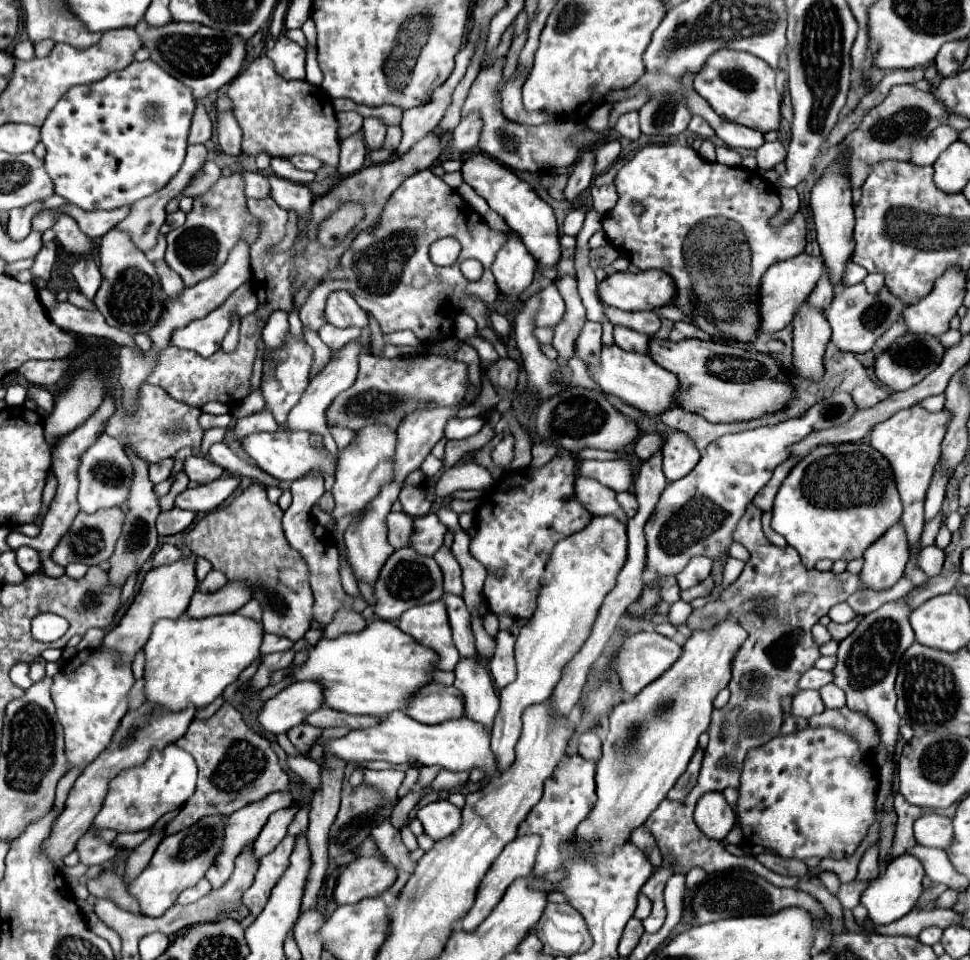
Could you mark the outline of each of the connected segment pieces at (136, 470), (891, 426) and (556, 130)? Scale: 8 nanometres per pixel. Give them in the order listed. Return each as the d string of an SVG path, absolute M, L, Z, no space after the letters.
M125 447L131 463L133 463L133 485L129 489L129 501L127 501L127 511L125 511L125 521L123 521L123 533L117 539L115 551L109 557L111 569L109 569L109 585L113 587L123 587L127 577L131 573L137 573L141 565L153 555L157 549L157 529L155 529L155 519L159 515L159 497L153 493L153 483L147 477L149 463L143 461L137 453L133 453L129 447Z
M913 405L905 411L895 413L887 421L881 421L879 425L873 427L873 433L871 433L869 445L873 449L877 449L889 461L889 465L893 469L897 491L899 491L901 503L903 503L901 521L905 525L911 547L919 541L921 531L923 531L923 523L925 523L923 521L923 503L925 503L927 489L931 485L931 477L935 473L935 465L941 455L945 421L949 421L949 415L945 413L945 409L939 413L929 413L929 411L921 409L919 405Z
M505 57L497 59L489 69L481 71L475 83L469 89L469 95L465 99L465 105L461 109L461 117L467 117L469 113L479 113L483 121L481 137L479 137L479 151L501 165L517 171L529 171L537 173L545 167L569 167L577 161L579 149L577 145L569 145L569 139L585 129L583 123L573 123L573 121L553 121L553 123L543 123L543 125L519 125L509 119L499 109L499 83L503 77L503 67L505 67Z

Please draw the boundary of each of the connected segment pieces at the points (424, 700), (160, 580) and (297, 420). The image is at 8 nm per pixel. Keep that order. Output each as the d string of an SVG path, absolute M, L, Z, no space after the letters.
M429 683L417 691L405 713L425 725L439 725L443 721L461 719L465 715L463 693L455 687Z
M181 559L173 565L163 565L161 569L151 569L145 575L145 581L137 593L137 597L133 599L131 607L127 609L127 613L123 615L123 619L119 621L119 625L115 625L109 633L105 633L101 649L111 649L119 653L119 663L121 665L129 665L133 663L135 655L143 649L145 641L149 639L149 629L153 627L153 621L157 619L177 619L185 613L191 595L197 589L197 579L195 579L195 559Z
M357 343L345 345L345 347L339 351L339 359L331 361L319 375L315 375L315 377L309 381L309 385L307 385L307 389L305 389L301 401L291 409L287 421L283 423L283 429L319 433L319 435L323 437L323 443L329 453L333 456L337 456L338 449L327 428L325 411L327 411L327 407L331 405L331 401L333 401L341 391L345 391L345 389L349 389L349 385L353 385L353 381L355 381L355 377L357 377L357 357L359 357L359 353L365 353L365 351L367 351L367 349L361 349Z

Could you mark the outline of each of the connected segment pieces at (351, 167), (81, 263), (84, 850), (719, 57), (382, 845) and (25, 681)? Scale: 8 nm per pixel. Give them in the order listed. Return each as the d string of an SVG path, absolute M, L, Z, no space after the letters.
M355 133L355 137L347 137L341 143L341 159L337 165L337 173L339 177L347 177L357 173L363 167L367 149L363 142L363 133Z
M89 255L89 257L79 257L73 267L71 267L71 273L79 285L79 291L87 297L87 299L93 299L99 285L101 285L101 273L99 273L99 261L95 255Z
M89 829L79 841L77 841L77 851L79 851L79 859L83 865L91 867L91 865L99 865L99 863L105 863L109 859L115 857L117 849L103 841L101 837L95 835L95 829Z
M717 51L695 75L693 87L701 97L709 101L715 113L733 123L741 123L745 127L757 129L761 133L777 131L781 121L781 95L775 89L775 71L761 59L751 53Z
M383 821L377 825L377 829L373 829L373 839L377 841L377 847L381 849L381 853L387 857L387 861L397 869L397 881L395 885L389 889L391 895L397 895L405 881L411 877L413 869L415 869L415 863L411 861L409 857L409 849L401 843L401 837L399 837L399 829L395 829L389 821Z
M15 663L11 669L11 681L21 689L29 689L33 685L33 681L29 679L29 665L27 663Z

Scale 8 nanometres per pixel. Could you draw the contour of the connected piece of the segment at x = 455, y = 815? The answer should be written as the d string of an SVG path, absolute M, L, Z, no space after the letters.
M449 801L429 803L417 811L417 817L423 823L425 833L435 841L449 837L461 827L461 809Z

